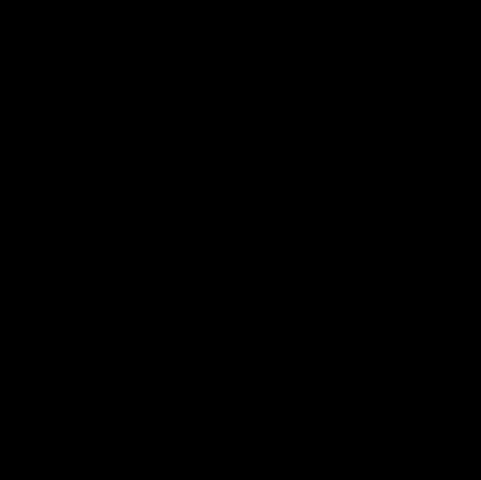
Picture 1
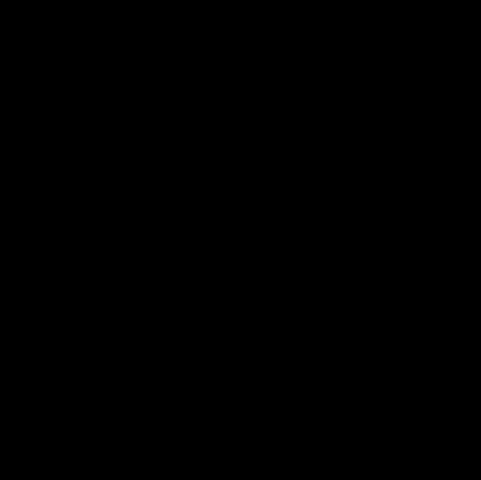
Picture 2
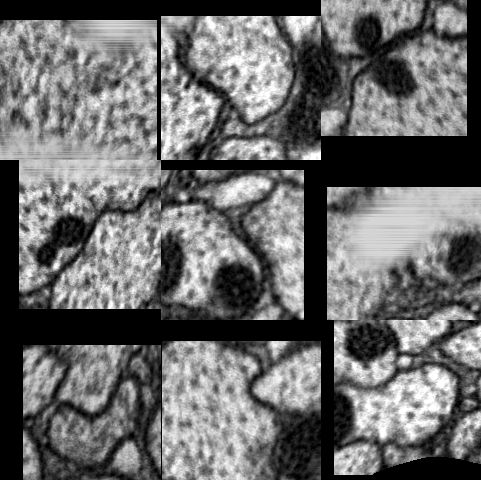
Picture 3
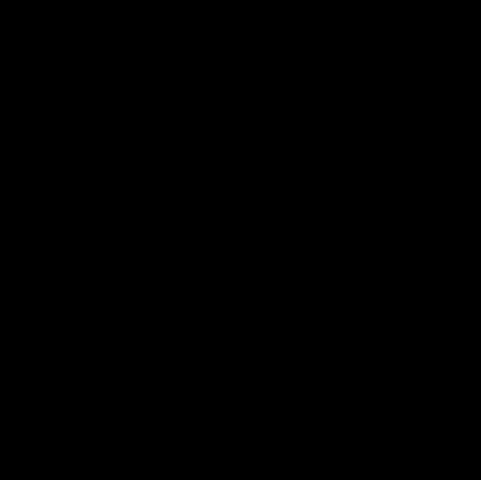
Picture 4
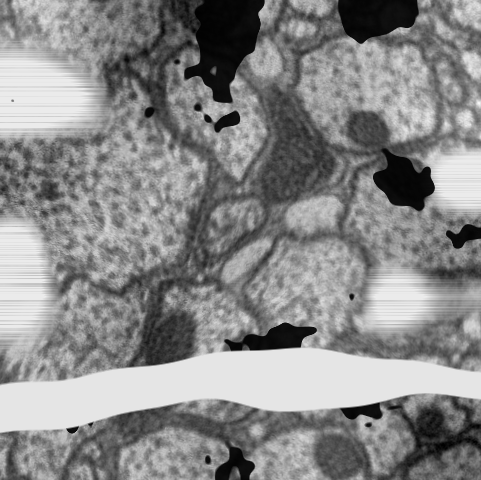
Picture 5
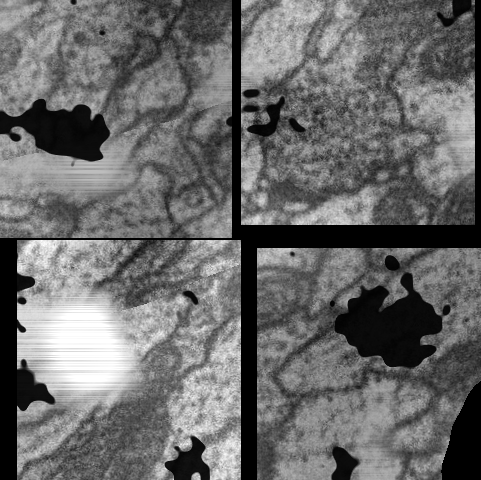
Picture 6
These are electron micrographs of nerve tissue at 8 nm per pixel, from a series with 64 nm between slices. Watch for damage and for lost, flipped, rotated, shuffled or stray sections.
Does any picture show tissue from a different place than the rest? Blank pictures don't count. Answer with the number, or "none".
6

